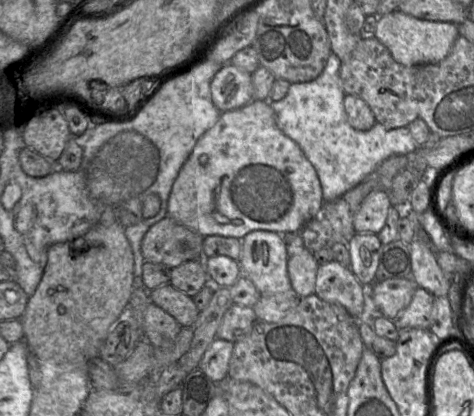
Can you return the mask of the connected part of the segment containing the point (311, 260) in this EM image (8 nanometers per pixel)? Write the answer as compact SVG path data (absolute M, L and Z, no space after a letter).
M306 247L288 257L287 270L292 289L299 297L314 294L319 264Z

